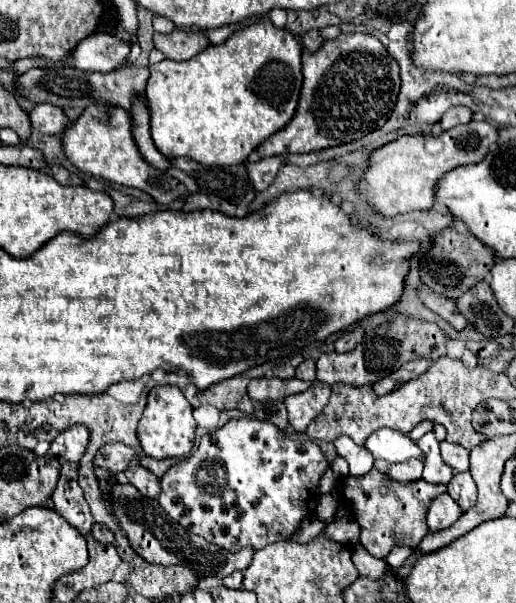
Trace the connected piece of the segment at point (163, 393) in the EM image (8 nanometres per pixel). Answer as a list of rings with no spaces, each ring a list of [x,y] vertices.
[[[154,386],[148,394],[148,404],[138,422],[138,440],[146,456],[152,458],[186,458],[194,446],[196,422],[192,406],[178,386]]]

